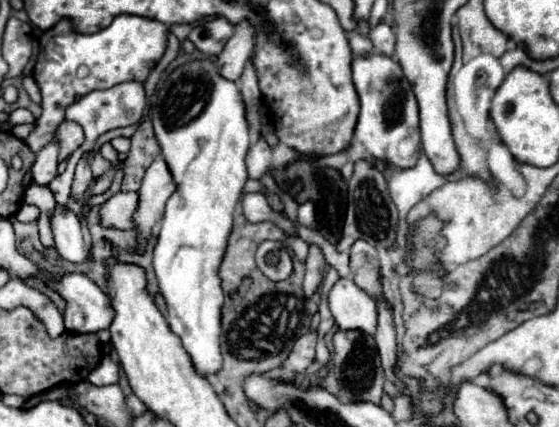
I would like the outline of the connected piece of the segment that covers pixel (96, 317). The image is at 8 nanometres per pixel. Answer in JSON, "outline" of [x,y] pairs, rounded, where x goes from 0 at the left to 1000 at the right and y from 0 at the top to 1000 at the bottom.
{"outline":[[[120,639],[106,663],[102,681],[120,705],[116,766],[127,780],[170,780],[195,770],[206,724],[199,719],[195,691],[163,653],[141,639]]]}

